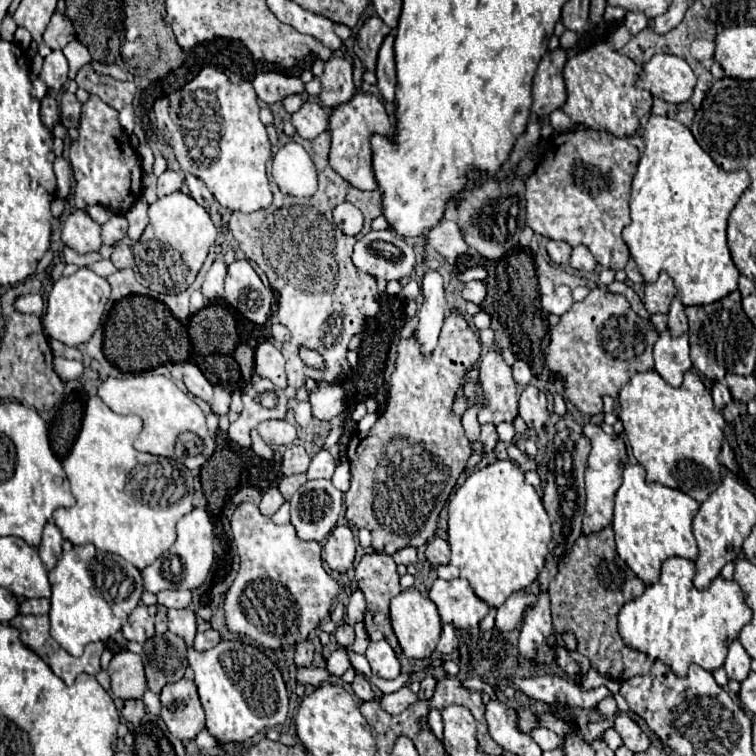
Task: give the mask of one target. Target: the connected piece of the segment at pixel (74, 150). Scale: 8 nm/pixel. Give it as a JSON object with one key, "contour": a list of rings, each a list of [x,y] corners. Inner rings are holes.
{"contour":[[[93,93],[89,95],[89,101],[83,103],[77,127],[79,137],[69,145],[69,161],[75,177],[75,205],[79,209],[103,205],[111,213],[125,215],[125,211],[141,197],[141,161],[117,117],[117,109],[109,107]]]}

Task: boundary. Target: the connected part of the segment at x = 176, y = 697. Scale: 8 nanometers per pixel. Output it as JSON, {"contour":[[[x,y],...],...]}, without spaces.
{"contour":[[[179,679],[161,689],[161,717],[177,739],[195,739],[205,727],[205,713],[193,681]]]}

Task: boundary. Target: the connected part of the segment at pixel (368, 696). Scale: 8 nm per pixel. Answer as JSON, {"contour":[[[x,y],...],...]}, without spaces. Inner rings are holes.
{"contour":[[[361,673],[355,675],[355,681],[351,683],[351,687],[353,687],[353,693],[355,693],[361,701],[371,701],[371,699],[373,699],[371,683],[369,683]]]}

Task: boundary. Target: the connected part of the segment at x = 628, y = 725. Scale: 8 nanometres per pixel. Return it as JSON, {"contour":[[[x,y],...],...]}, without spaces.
{"contour":[[[619,713],[615,717],[615,729],[619,731],[619,735],[623,739],[623,745],[633,753],[643,753],[651,745],[647,733],[643,733],[641,727],[625,713]]]}

